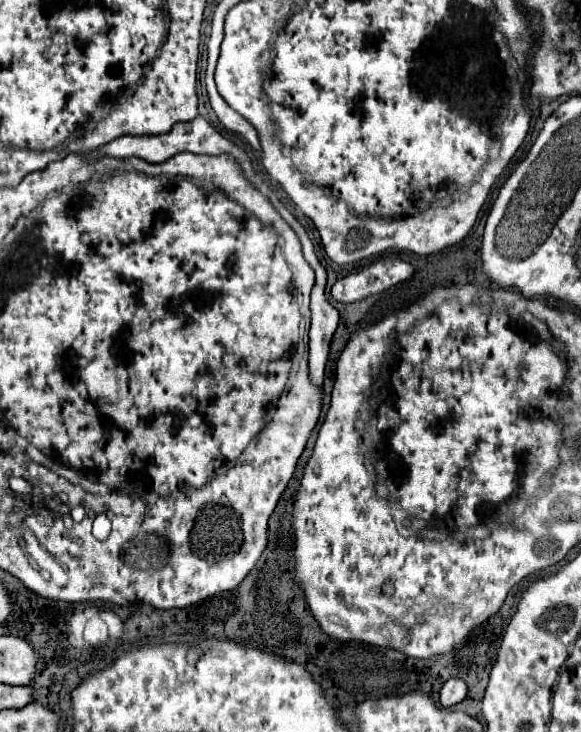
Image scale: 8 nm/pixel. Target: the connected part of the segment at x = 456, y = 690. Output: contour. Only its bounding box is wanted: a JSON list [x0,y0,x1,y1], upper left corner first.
[440,679,468,707]

